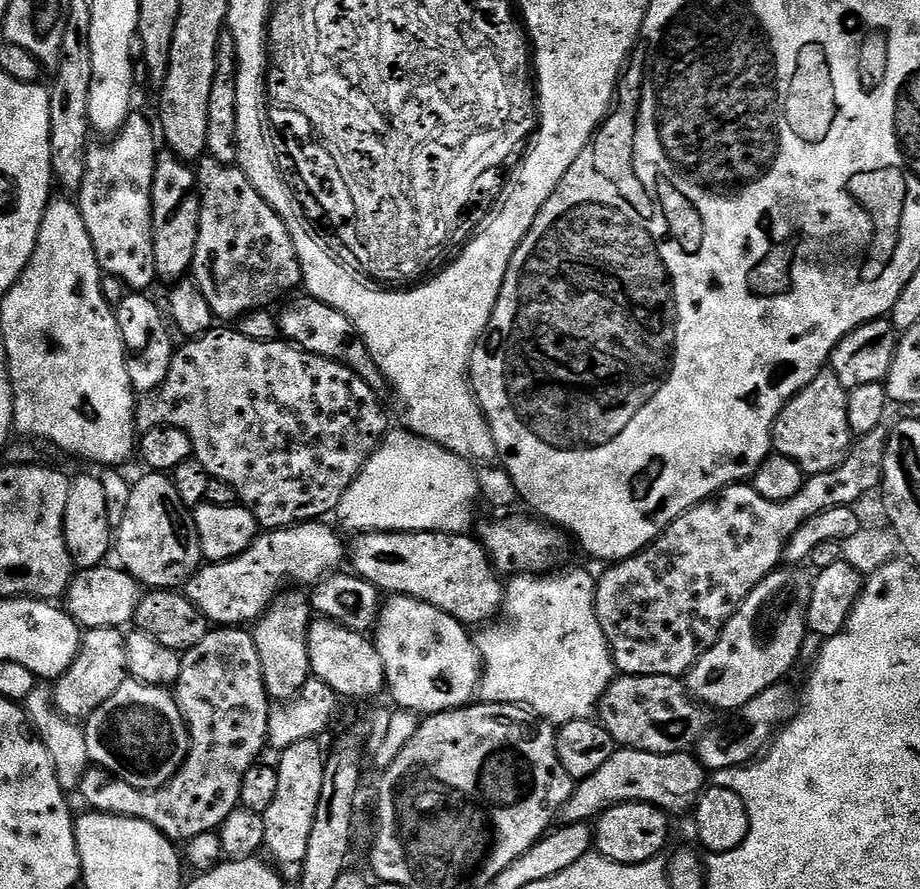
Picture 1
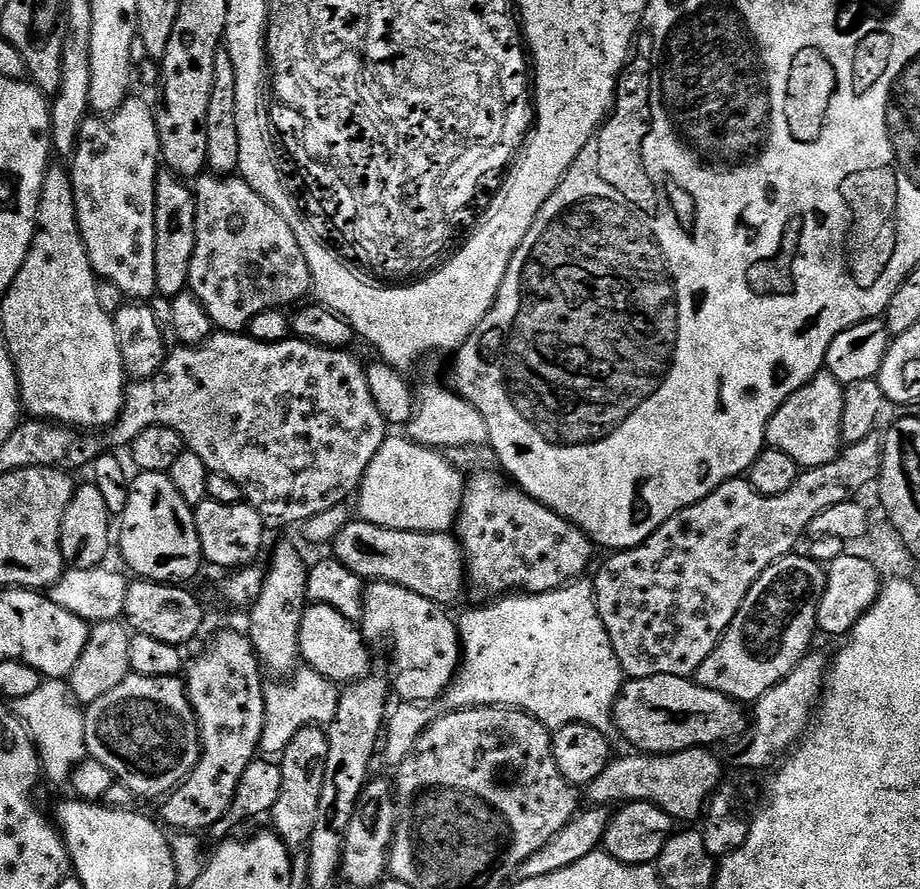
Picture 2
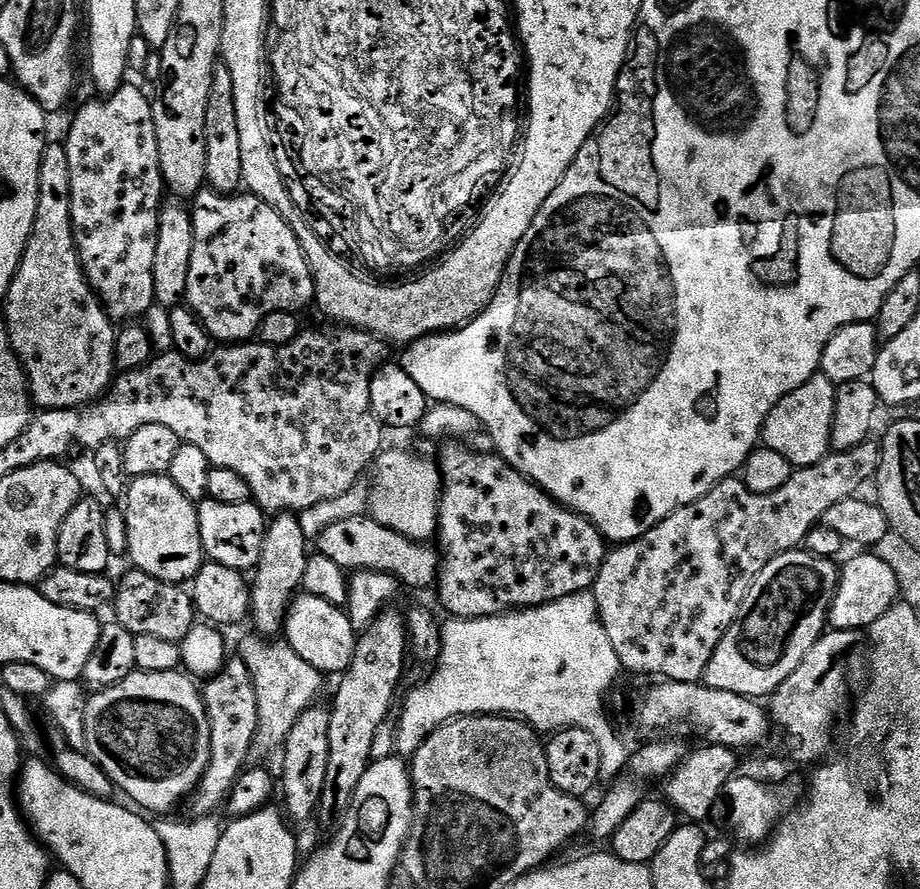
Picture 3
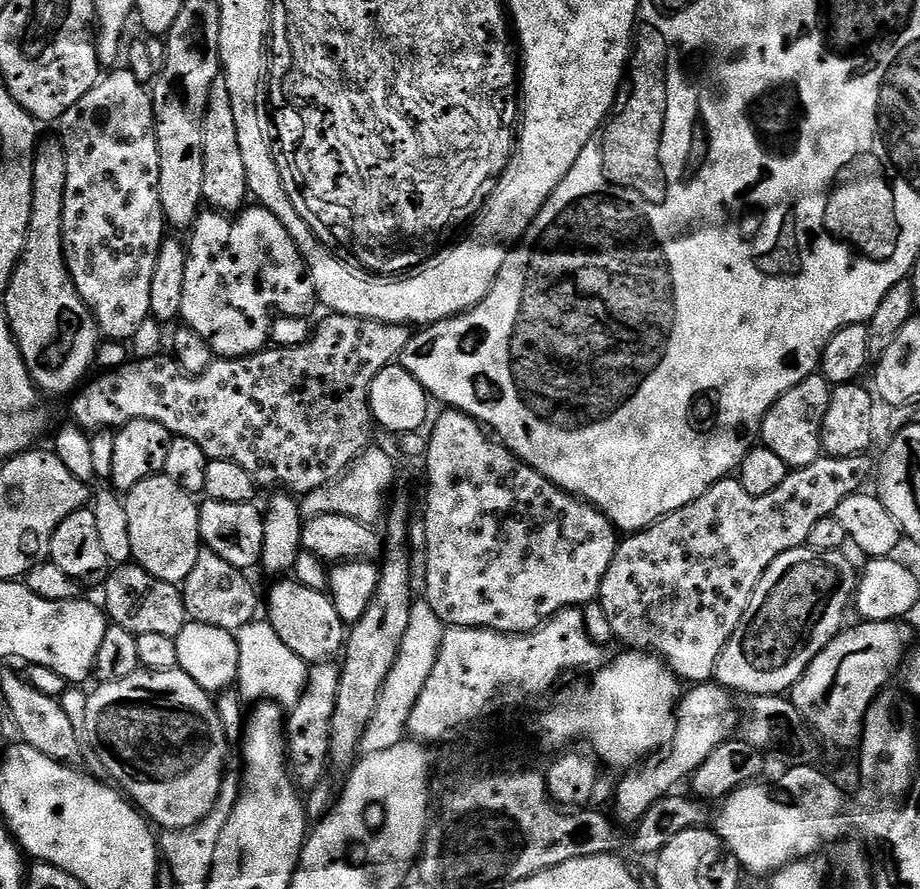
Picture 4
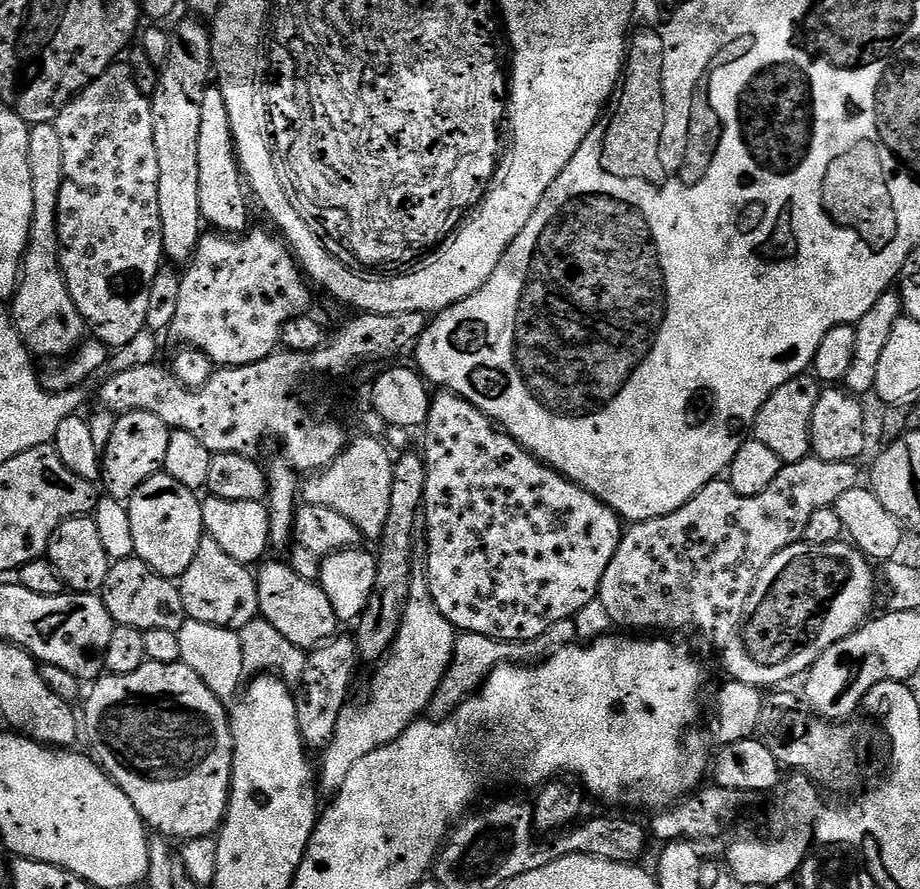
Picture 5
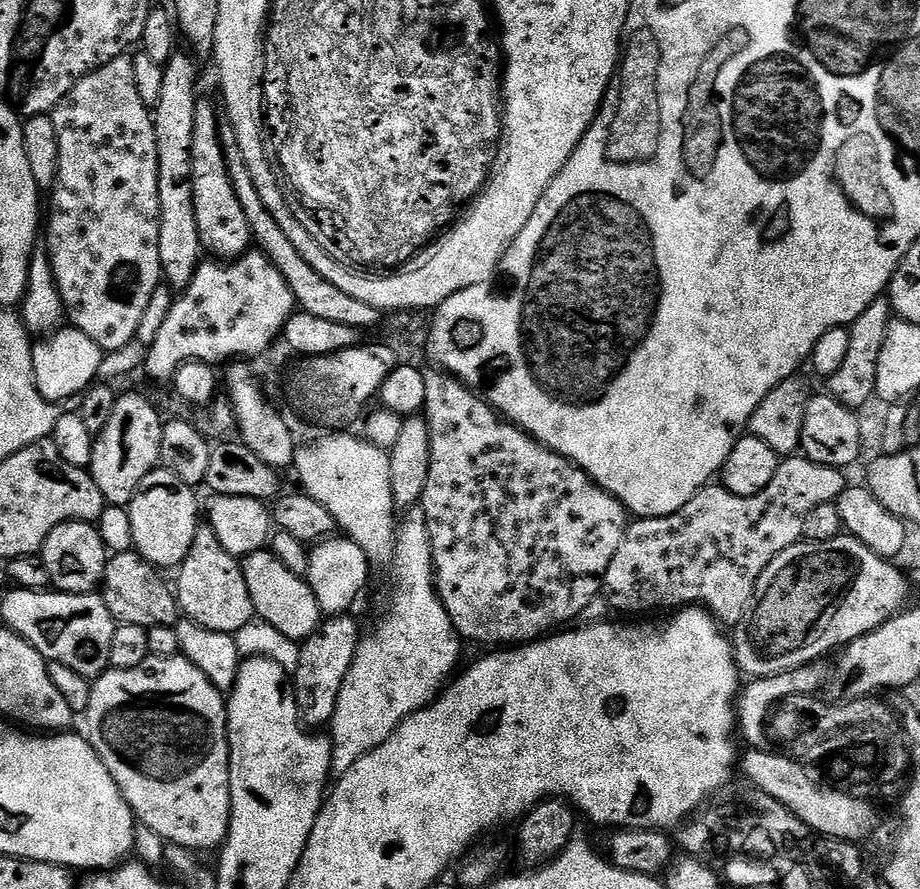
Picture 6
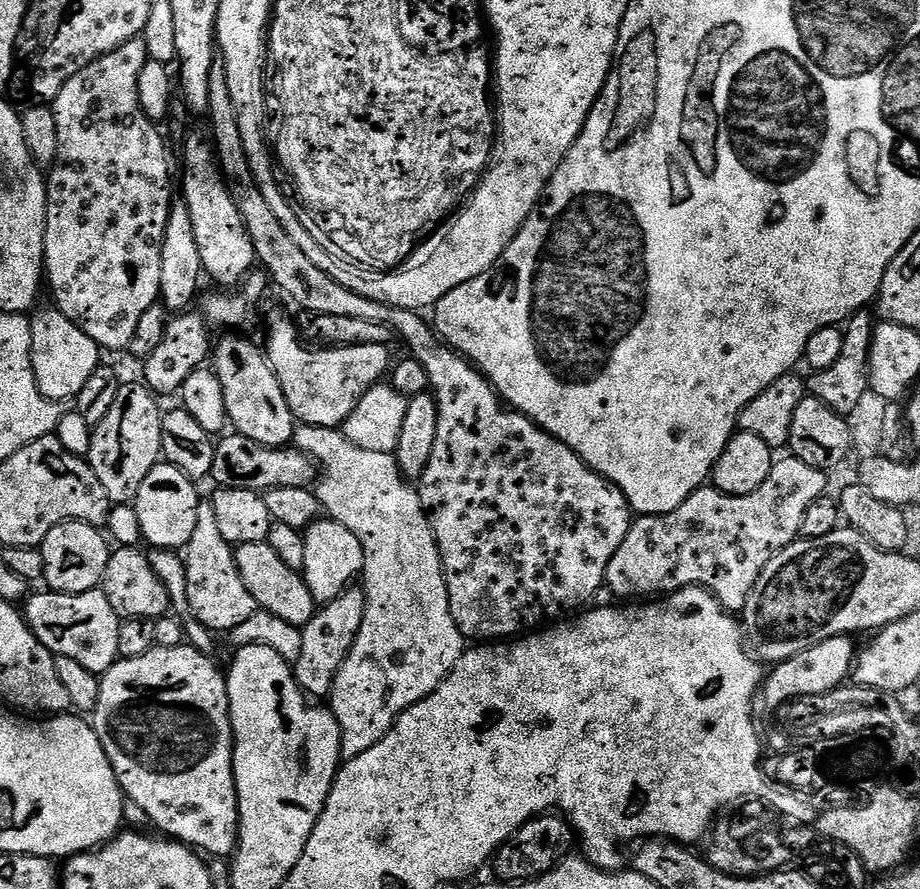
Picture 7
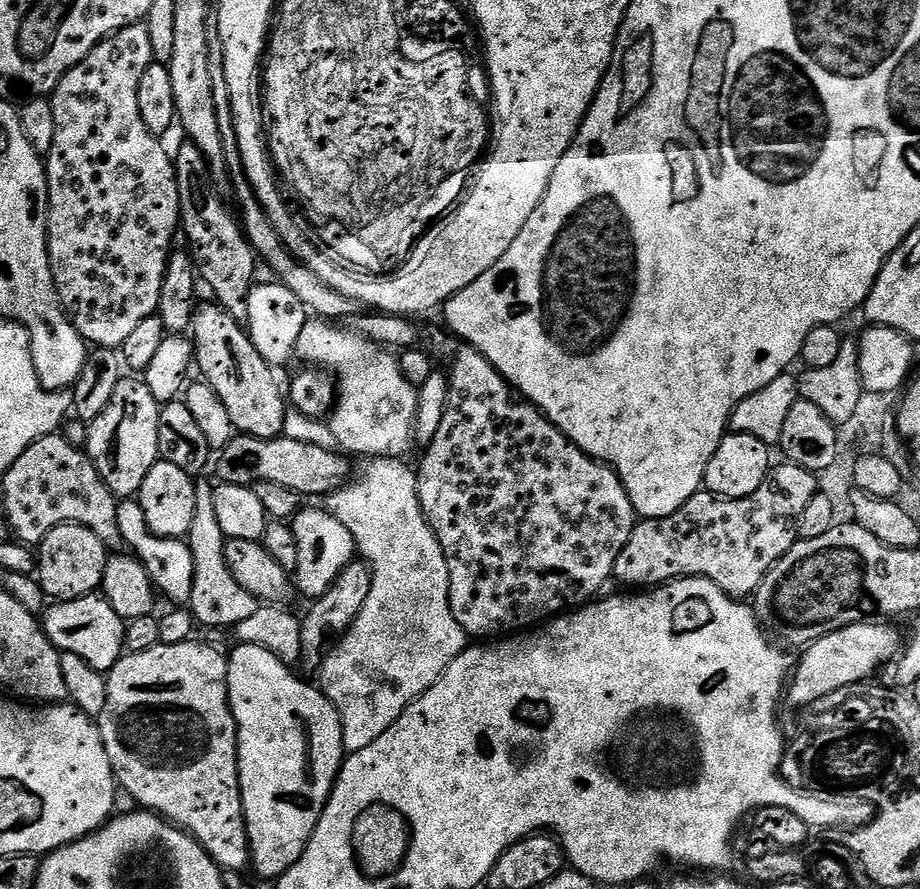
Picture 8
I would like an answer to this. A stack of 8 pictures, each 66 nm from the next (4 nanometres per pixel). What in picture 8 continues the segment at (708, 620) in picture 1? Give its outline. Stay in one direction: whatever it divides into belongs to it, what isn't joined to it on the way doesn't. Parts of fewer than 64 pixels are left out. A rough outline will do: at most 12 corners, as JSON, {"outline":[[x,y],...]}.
{"outline":[[780,462],[746,498],[641,519],[628,590],[701,576],[751,597],[795,546],[817,473]]}

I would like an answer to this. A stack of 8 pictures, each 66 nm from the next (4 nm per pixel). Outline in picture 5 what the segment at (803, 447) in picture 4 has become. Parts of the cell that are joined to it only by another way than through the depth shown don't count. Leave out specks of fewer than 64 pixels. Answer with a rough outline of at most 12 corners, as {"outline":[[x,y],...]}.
{"outline":[[790,378],[762,402],[754,439],[781,465],[809,459],[822,385]]}

